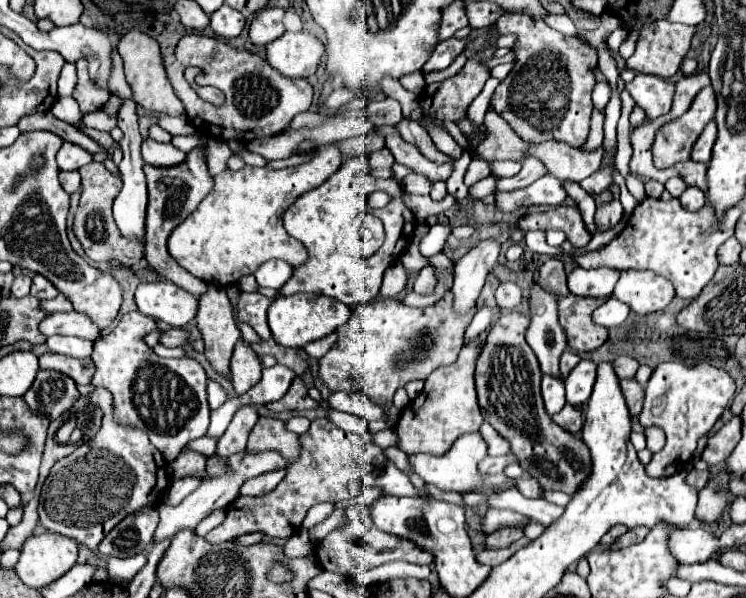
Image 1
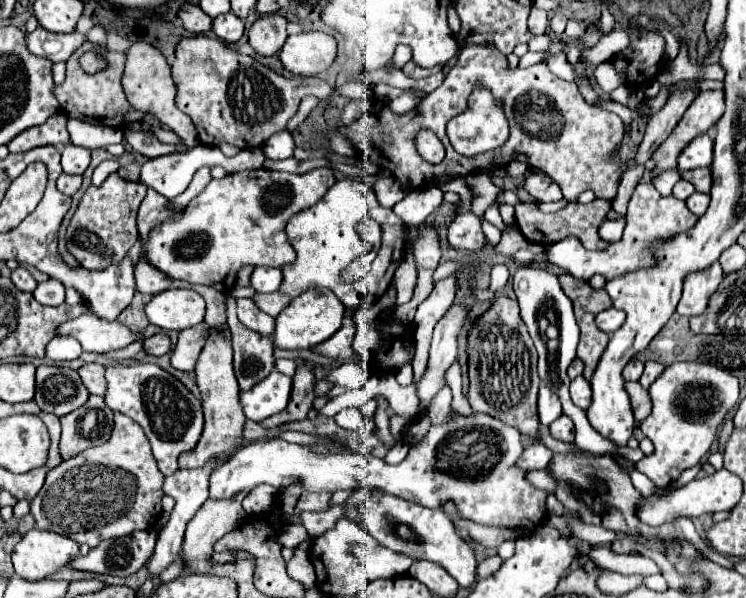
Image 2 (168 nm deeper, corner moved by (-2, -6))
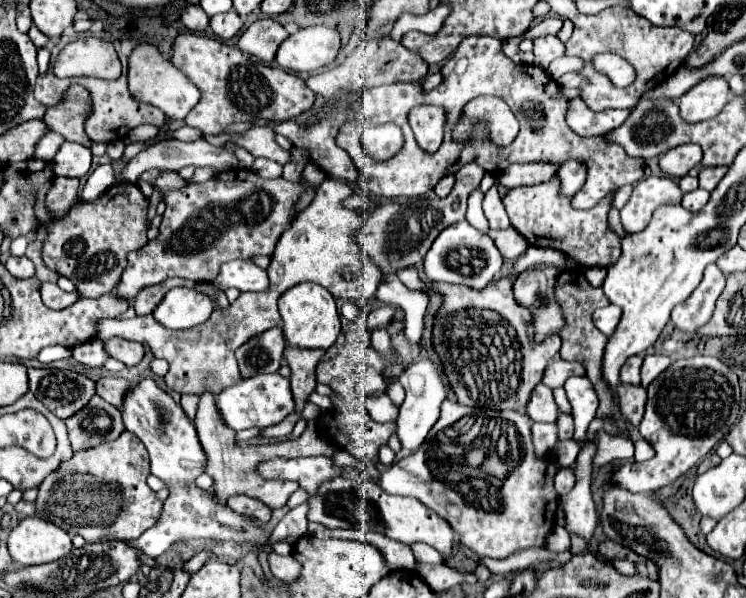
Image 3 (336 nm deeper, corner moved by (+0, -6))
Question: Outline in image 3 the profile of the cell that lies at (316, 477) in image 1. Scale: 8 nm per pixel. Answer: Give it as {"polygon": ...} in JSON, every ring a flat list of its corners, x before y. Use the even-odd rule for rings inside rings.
{"polygon":[[198,551,198,553,184,565,184,569,190,571,190,573,196,573,196,571,210,559,210,555,212,555,210,551]]}

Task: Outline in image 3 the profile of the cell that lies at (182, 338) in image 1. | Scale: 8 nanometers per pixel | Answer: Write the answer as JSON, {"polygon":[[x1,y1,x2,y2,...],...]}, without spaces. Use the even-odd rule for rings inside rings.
{"polygon":[[108,339,108,341,104,341,104,345,106,345,106,351,110,357,126,363,128,367,140,363,144,357,144,345,142,343,124,341,124,339]]}

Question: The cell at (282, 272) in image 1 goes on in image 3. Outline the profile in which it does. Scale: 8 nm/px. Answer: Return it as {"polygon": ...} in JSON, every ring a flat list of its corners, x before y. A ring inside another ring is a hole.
{"polygon":[[236,259,222,265,214,285,222,291,230,287,236,287,240,291,266,291,270,287,270,279,268,273,256,267,252,261]]}

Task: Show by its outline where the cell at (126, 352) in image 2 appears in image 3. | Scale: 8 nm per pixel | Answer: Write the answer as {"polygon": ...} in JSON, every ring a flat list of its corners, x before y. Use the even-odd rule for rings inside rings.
{"polygon":[[90,339,84,345,80,343,74,349,74,359,80,361,82,365,88,365,88,367,102,367,104,361,108,359,108,355,106,355,104,343,100,339]]}

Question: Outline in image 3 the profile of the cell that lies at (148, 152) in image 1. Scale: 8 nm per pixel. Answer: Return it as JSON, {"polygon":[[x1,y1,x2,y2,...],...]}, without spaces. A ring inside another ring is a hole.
{"polygon":[[160,171,158,177,154,177,154,187,160,191,160,197,162,197,160,205,158,205,158,213,164,211,164,195,168,191,176,191,176,189,180,189,184,185,186,185,186,179,176,171]]}

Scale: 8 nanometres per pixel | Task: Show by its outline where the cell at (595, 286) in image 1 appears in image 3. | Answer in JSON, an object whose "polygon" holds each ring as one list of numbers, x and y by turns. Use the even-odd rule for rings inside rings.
{"polygon":[[587,267,584,273,586,273,587,281,590,281,594,287,601,287,606,277,607,270,606,268]]}

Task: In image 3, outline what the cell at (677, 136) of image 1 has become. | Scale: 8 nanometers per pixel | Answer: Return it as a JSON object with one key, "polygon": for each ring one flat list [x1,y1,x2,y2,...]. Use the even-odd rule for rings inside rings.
{"polygon":[[708,77,692,87,678,103,680,117,688,123,698,123,716,117,730,99,730,87,724,77]]}

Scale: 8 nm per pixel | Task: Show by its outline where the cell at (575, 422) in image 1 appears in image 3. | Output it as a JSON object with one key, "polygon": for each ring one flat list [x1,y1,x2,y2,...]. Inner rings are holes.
{"polygon":[[562,413,562,415,558,417,556,425,558,425,558,439,560,439,560,441,572,439,572,435,574,435,574,423,572,423,572,417,570,417,570,415,564,415,564,413]]}

